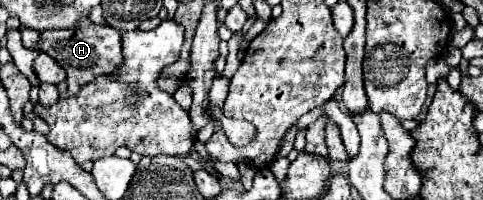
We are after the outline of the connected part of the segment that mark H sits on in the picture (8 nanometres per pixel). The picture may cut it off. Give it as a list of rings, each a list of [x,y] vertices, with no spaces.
[[[85,17],[77,29],[47,29],[41,33],[39,51],[53,57],[67,71],[69,95],[75,95],[85,83],[93,81],[99,75],[113,75],[121,63],[121,33],[113,27],[95,25]]]

